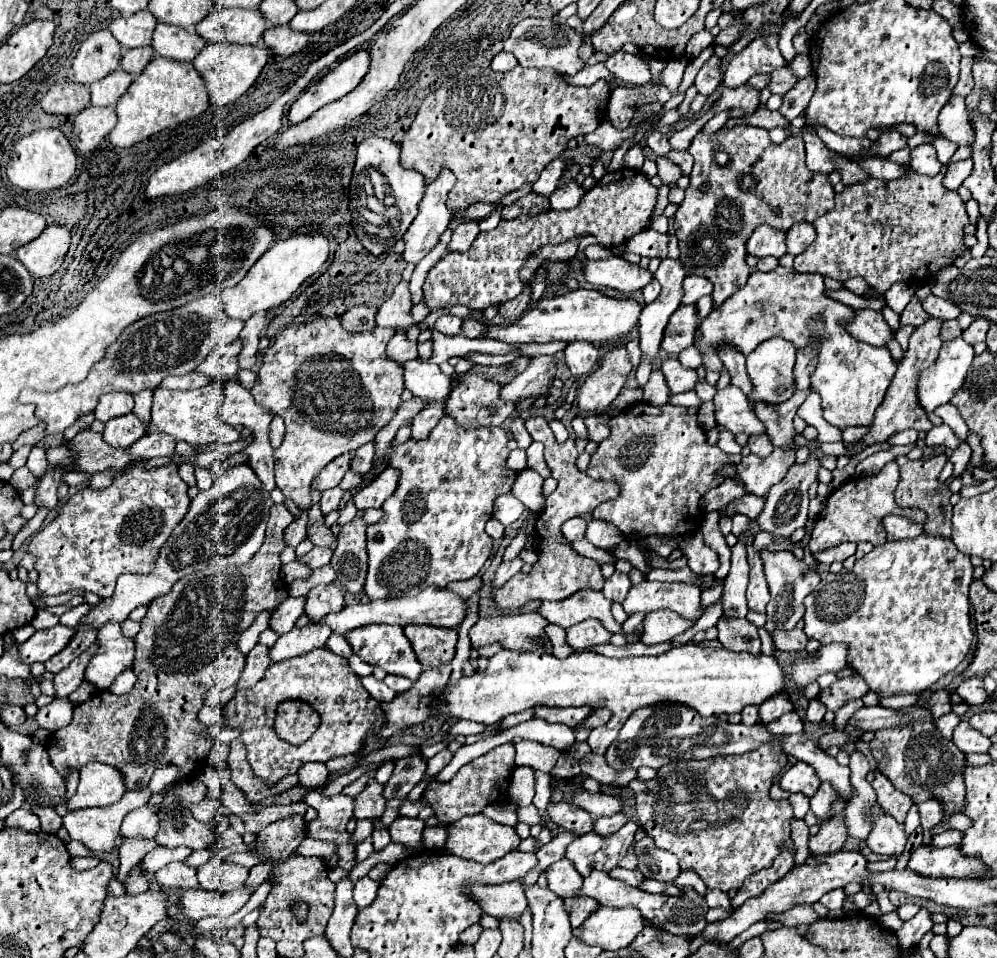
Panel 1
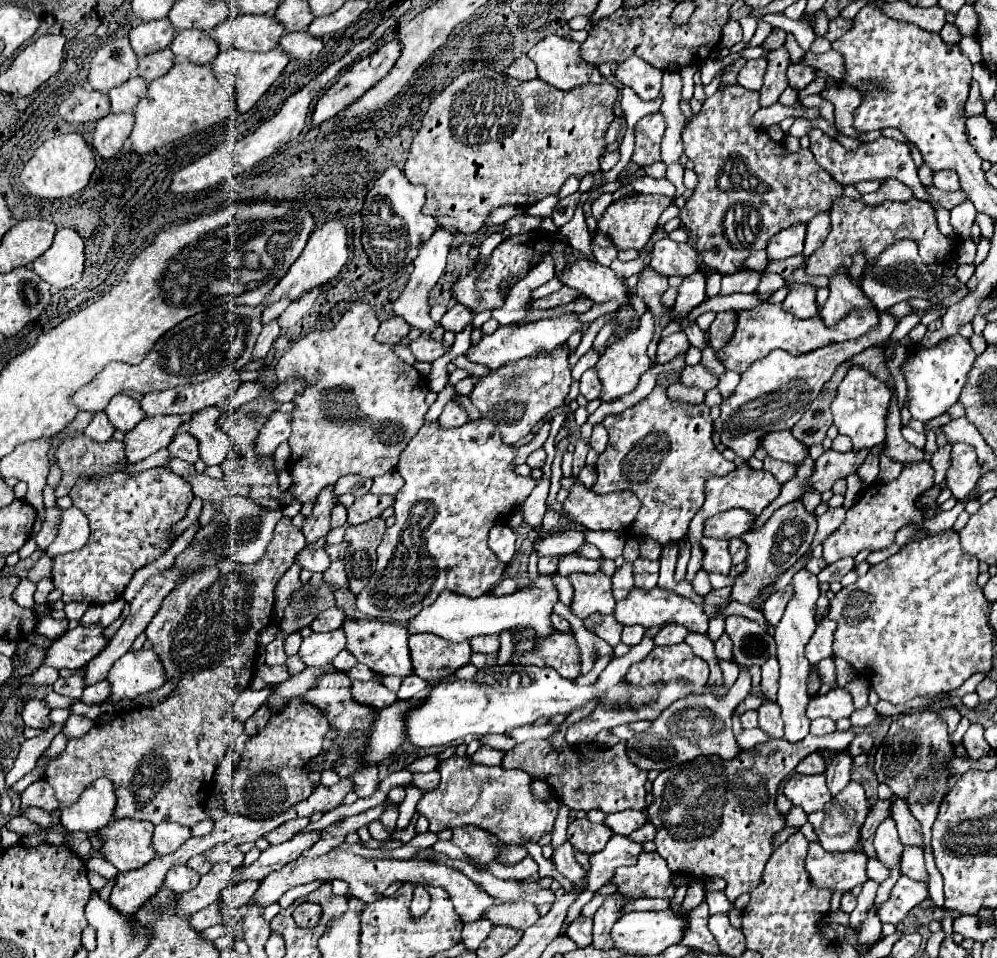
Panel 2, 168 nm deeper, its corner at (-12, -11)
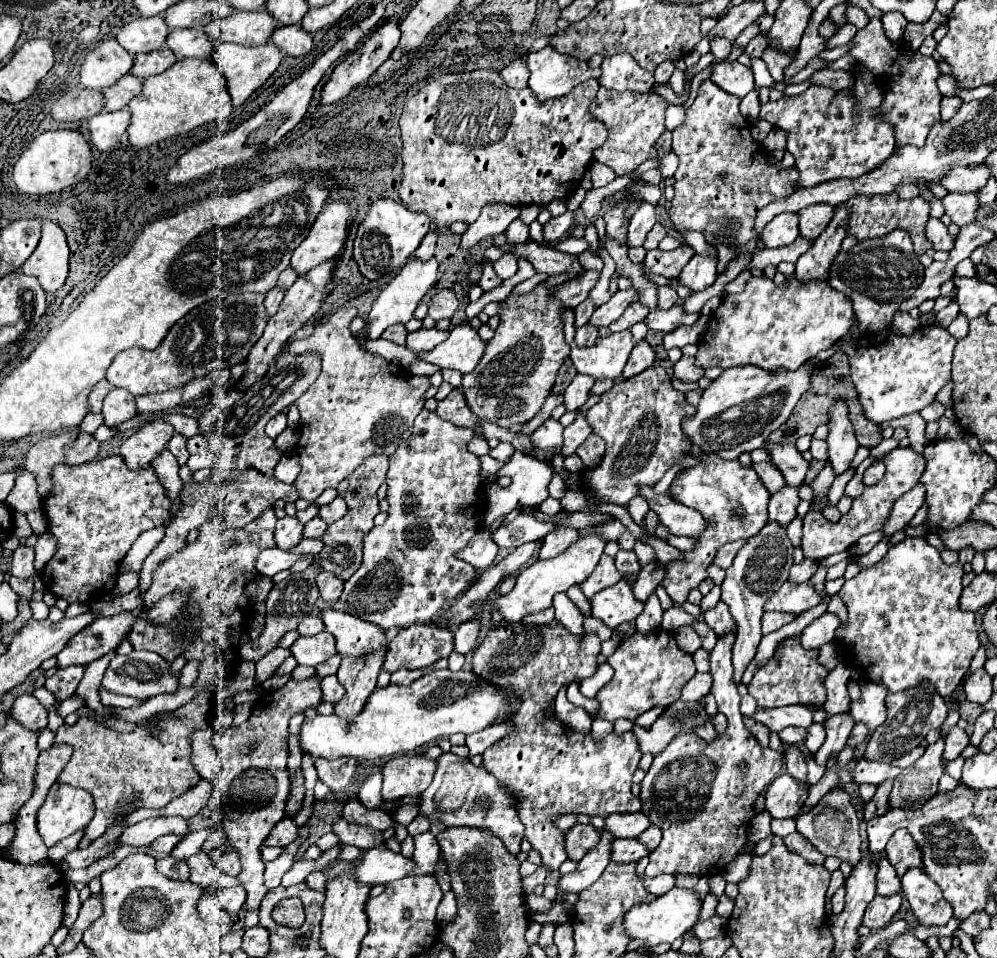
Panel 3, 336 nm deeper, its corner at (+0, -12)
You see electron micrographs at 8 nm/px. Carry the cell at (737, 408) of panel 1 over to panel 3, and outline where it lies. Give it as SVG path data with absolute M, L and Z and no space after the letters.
M767 442L765 448L769 450L769 454L773 458L771 462L781 470L781 474L785 476L785 482L789 486L801 486L805 482L809 462L803 460L803 456L797 452L795 446L791 446L791 444L779 446L779 444Z

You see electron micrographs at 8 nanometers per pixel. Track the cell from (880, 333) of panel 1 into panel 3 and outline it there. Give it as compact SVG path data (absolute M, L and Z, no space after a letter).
M751 276L745 284L745 290L733 296L725 296L721 306L713 312L709 320L709 328L699 342L699 352L695 356L695 364L701 368L709 366L759 366L769 372L777 370L797 370L803 362L813 358L819 350L831 348L841 336L847 334L853 324L853 304L847 296L833 290L825 282L799 282L795 276L787 278L787 284L777 286L767 276Z

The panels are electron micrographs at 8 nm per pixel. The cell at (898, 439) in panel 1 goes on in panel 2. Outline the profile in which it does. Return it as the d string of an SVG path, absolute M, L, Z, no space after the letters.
M903 427L903 437L905 437L913 447L917 447L917 449L923 449L923 447L925 447L925 435L923 435L923 433L917 433L917 431L909 429L909 427Z

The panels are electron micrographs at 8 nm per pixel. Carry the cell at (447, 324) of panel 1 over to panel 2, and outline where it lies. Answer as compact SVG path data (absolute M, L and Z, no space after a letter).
M459 303L453 305L441 319L441 327L445 331L453 331L453 333L459 333L463 331L471 321L471 311L465 311L465 307L461 307Z

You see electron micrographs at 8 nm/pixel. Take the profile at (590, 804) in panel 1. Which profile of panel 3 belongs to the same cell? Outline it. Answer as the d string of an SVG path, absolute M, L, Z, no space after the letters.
M643 812L611 814L605 818L605 828L609 828L615 834L615 838L637 838L649 828L649 818Z

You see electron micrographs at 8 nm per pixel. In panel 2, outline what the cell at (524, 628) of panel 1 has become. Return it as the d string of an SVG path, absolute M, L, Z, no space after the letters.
M491 635L491 637L477 637L471 641L471 649L475 653L497 653L499 651L499 635Z

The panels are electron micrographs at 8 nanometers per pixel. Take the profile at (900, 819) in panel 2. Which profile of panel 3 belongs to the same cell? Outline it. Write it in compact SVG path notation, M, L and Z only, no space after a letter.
M897 830L887 842L887 860L895 868L897 876L903 876L909 868L923 868L923 854L913 836L905 830Z

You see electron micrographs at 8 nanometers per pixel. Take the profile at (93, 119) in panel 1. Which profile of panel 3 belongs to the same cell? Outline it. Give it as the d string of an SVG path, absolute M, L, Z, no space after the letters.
M127 108L117 112L101 112L89 118L89 134L95 148L99 152L113 148L119 142L121 134L127 130L129 120L131 120L131 112Z

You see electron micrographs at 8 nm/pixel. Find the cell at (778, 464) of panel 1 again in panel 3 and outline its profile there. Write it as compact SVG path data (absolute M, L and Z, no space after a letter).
M703 454L699 464L689 466L675 476L669 488L669 496L697 510L707 522L707 528L693 538L695 548L691 552L681 552L679 560L665 564L661 586L667 590L673 604L681 606L689 592L707 578L707 568L713 564L713 558L723 544L733 540L747 540L765 526L767 502L771 494L751 466L741 466L739 460L723 460L715 454Z

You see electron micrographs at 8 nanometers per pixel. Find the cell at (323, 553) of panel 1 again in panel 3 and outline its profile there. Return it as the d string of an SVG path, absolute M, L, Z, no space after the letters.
M267 548L259 554L259 558L255 560L255 568L263 574L263 576L275 576L281 570L291 568L301 556L295 556L291 552L285 552L281 548Z

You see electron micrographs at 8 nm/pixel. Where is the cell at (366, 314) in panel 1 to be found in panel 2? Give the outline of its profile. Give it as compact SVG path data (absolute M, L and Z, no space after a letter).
M391 317L391 319L381 321L375 339L381 343L399 343L399 339L405 337L407 333L409 333L407 321L401 317Z

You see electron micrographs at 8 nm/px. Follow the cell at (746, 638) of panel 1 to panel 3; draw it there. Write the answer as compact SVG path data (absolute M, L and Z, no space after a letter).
M717 602L713 608L703 612L703 620L709 624L709 628L715 630L717 636L729 632L735 628L735 620L729 614L729 608L725 606L725 602Z

